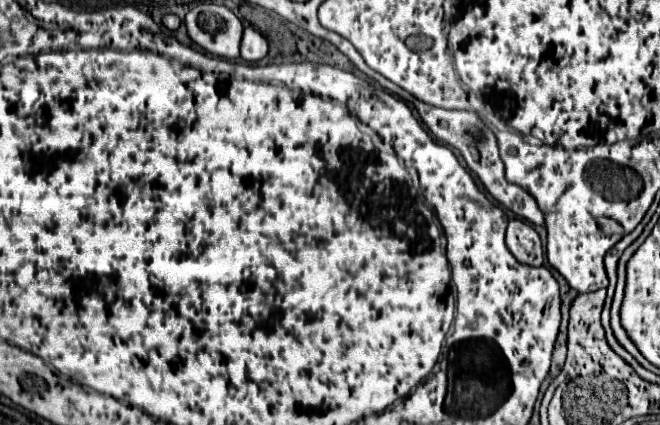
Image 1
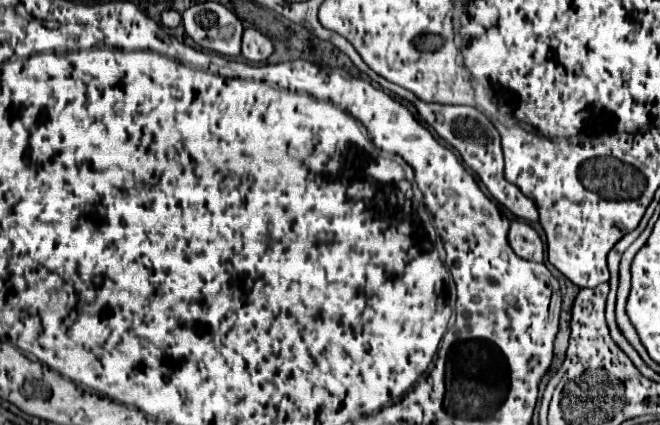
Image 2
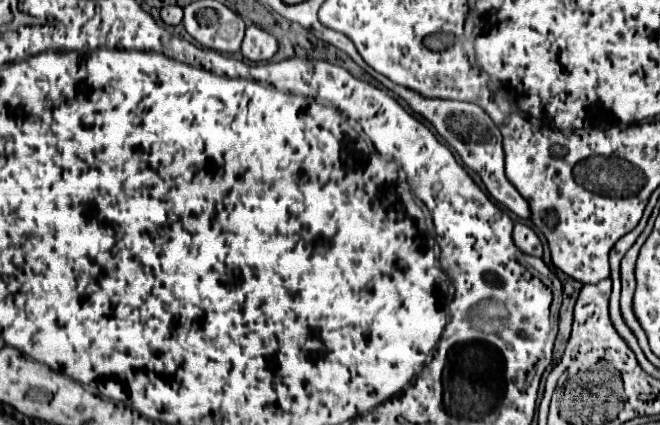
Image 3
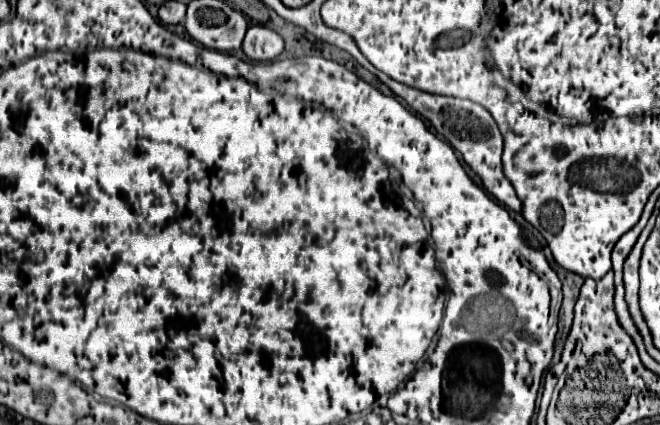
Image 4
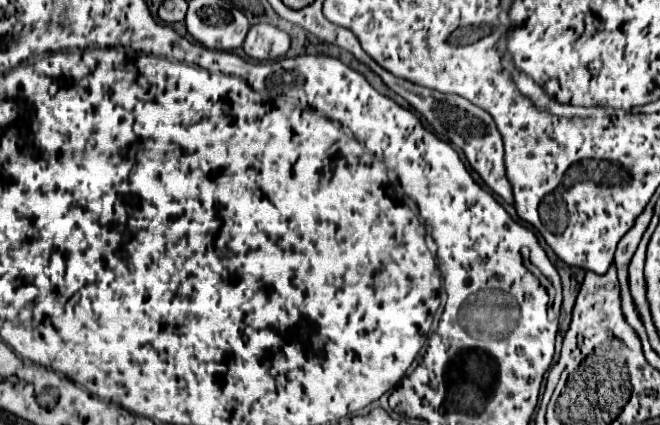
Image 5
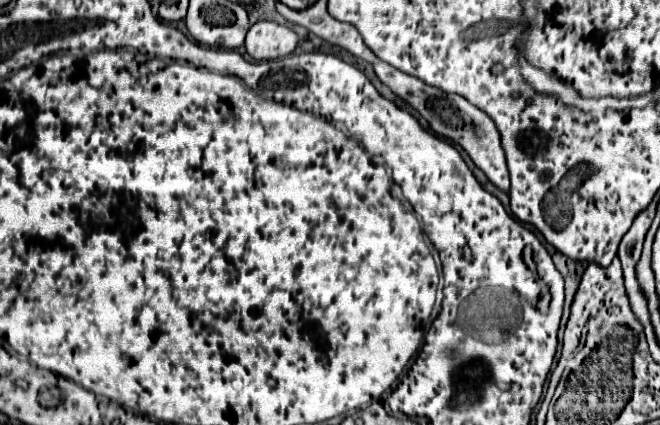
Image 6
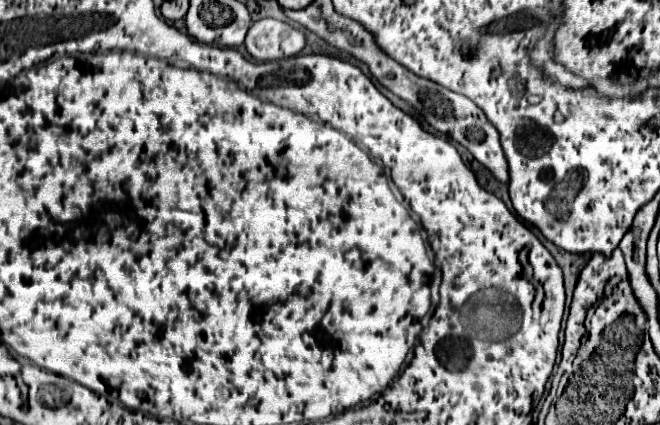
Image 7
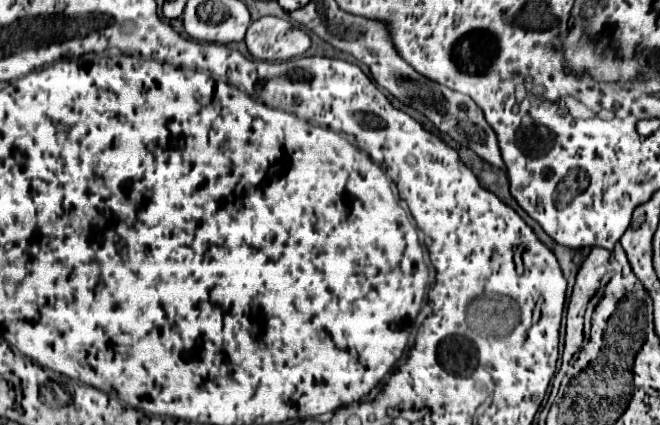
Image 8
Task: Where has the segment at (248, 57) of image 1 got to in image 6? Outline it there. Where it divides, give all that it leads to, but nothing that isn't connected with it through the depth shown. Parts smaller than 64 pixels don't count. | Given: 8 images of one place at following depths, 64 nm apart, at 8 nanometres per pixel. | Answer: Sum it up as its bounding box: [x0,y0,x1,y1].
[244,20,300,61]

